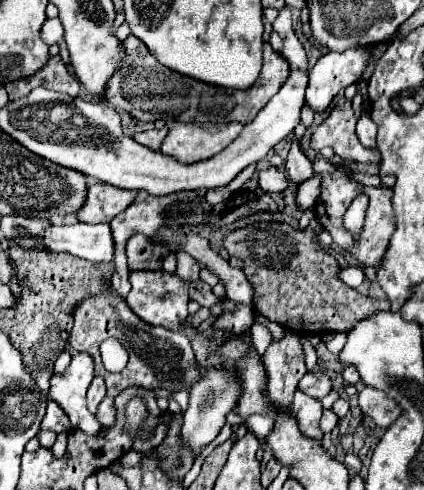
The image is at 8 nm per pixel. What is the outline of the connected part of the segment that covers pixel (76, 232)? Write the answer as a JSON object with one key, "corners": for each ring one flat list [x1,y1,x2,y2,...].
{"corners":[[108,224,52,226,46,230,44,244,50,252,70,252,90,262,114,260,114,240]]}

